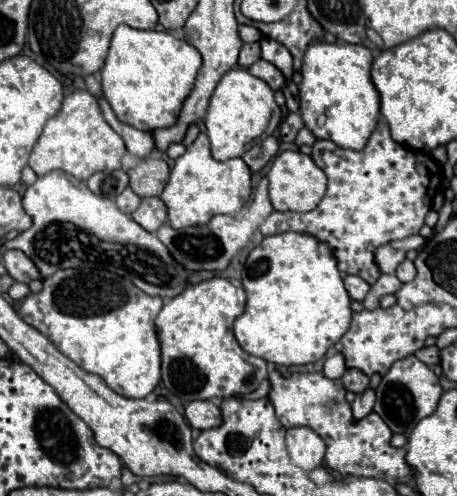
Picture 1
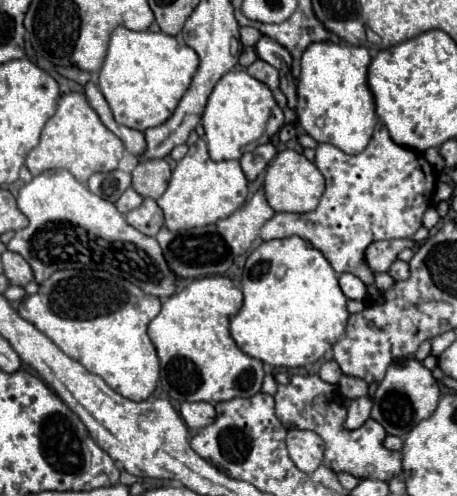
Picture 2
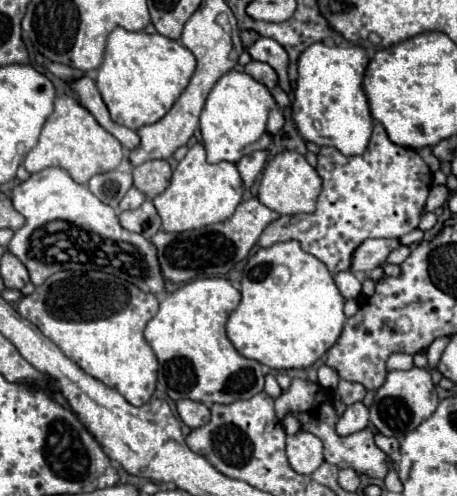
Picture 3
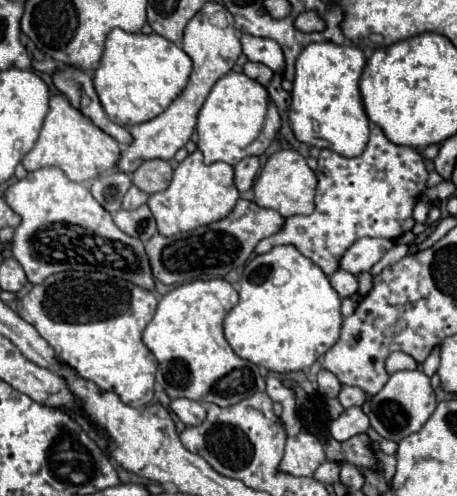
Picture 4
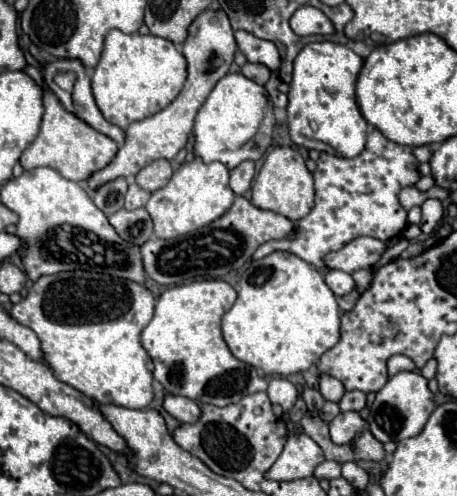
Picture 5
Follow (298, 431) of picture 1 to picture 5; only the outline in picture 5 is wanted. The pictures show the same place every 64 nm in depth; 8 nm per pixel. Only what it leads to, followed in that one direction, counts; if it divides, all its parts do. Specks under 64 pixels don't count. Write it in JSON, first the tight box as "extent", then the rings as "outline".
{"extent":[264,434,324,480],"outline":[[[306,434],[290,436],[282,454],[264,474],[268,480],[298,480],[314,474],[314,468],[324,462],[320,446]]]}

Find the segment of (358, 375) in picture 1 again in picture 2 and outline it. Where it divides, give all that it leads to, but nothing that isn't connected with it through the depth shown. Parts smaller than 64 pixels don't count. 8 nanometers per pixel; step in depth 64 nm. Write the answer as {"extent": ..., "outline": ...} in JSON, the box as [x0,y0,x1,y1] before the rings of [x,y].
{"extent":[338,376,368,400],"outline":[[[342,376],[338,382],[338,388],[346,400],[356,400],[368,394],[368,384],[364,380],[356,380],[350,376]]]}

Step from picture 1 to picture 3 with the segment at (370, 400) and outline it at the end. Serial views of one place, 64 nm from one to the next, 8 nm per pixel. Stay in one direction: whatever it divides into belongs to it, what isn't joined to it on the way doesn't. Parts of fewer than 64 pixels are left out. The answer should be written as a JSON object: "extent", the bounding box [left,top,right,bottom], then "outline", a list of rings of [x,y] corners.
{"extent":[336,402,368,436],"outline":[[[362,402],[348,406],[346,412],[340,416],[340,420],[336,422],[338,436],[350,436],[350,434],[360,432],[364,428],[368,428],[368,410]]]}

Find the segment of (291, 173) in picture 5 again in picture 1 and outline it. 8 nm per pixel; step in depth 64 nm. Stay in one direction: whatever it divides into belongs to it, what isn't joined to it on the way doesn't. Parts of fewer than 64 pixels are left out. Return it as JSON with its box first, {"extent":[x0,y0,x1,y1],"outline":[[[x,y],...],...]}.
{"extent":[268,152,326,212],"outline":[[[280,152],[270,170],[268,170],[268,194],[270,194],[270,202],[274,206],[274,210],[278,212],[310,212],[318,206],[318,202],[322,200],[324,192],[326,192],[326,174],[314,164],[314,160],[302,152]]]}

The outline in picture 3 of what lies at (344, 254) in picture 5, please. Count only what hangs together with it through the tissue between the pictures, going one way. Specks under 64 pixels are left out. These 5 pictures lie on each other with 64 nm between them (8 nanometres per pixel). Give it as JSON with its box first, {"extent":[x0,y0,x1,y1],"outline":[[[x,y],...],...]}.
{"extent":[350,240,398,274],"outline":[[[364,240],[354,252],[352,252],[352,262],[350,262],[350,272],[352,274],[368,274],[372,268],[384,264],[386,256],[390,250],[398,248],[398,240]]]}

